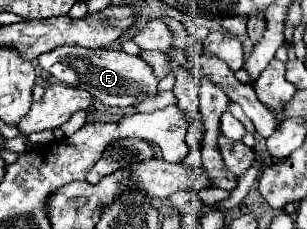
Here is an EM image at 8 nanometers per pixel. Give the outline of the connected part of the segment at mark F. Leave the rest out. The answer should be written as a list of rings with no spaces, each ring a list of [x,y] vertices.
[[[57,47],[55,51],[43,53],[39,57],[39,65],[43,71],[51,73],[55,79],[59,79],[65,85],[79,87],[89,91],[97,101],[109,107],[133,107],[139,101],[145,101],[147,97],[153,97],[159,93],[157,85],[159,79],[153,77],[153,69],[141,59],[127,55],[123,51],[113,49],[83,49],[83,47]]]

